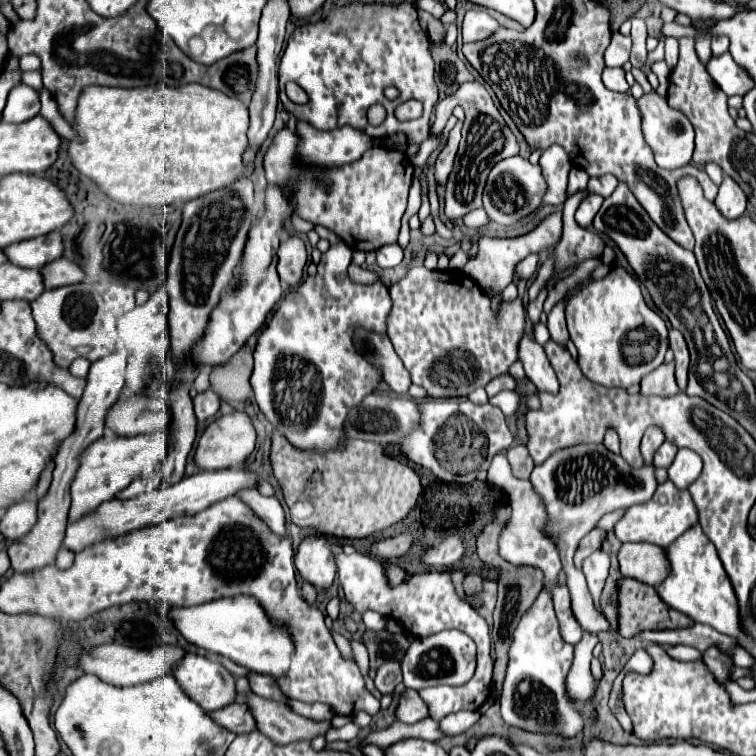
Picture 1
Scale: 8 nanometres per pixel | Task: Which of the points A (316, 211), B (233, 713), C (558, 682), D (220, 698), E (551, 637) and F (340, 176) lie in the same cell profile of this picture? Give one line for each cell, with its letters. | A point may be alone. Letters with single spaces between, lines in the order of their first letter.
A F
B
C E
D

